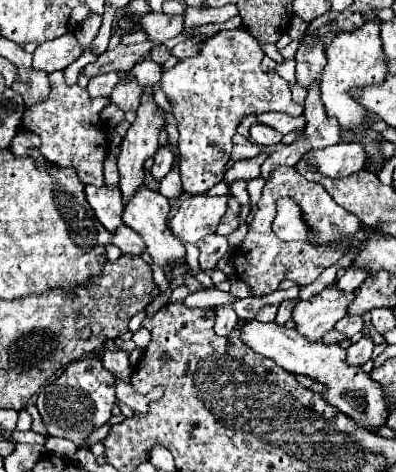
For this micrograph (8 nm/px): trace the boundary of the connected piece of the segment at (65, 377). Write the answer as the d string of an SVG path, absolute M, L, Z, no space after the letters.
M85 357L69 363L65 371L37 393L37 409L49 435L73 441L79 449L89 449L89 435L109 421L115 405L115 377L95 357Z

